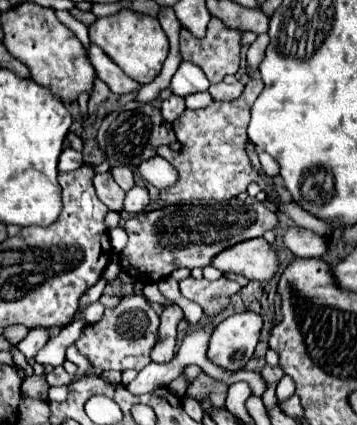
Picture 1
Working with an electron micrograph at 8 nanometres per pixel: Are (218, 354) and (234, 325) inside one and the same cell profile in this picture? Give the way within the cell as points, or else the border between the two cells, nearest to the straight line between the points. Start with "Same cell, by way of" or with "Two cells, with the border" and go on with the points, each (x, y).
Same cell, by way of (223, 349)

